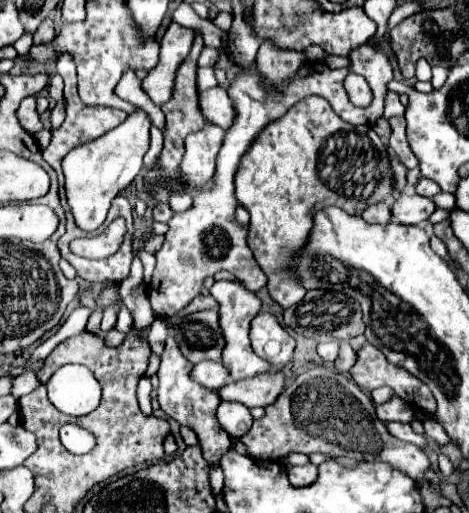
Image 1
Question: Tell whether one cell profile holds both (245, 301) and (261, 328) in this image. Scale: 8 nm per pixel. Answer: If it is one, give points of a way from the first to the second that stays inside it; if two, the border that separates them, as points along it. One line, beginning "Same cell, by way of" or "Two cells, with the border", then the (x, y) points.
Two cells, with the border (263, 310), (252, 319), (250, 329), (251, 346), (256, 355), (268, 361), (270, 365), (273, 365), (273, 368)

